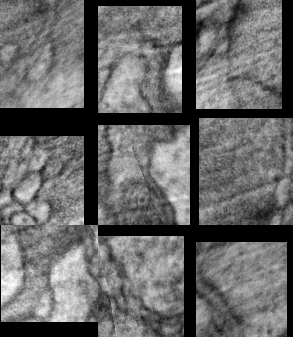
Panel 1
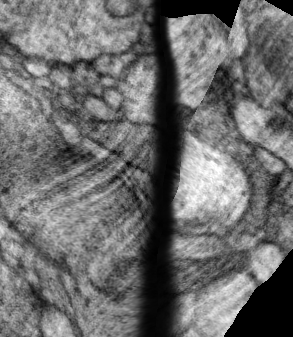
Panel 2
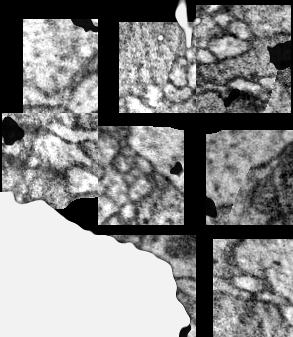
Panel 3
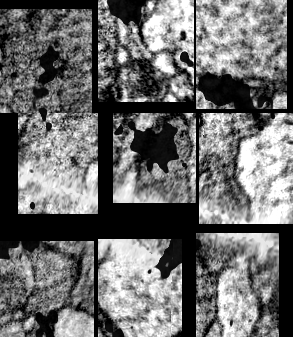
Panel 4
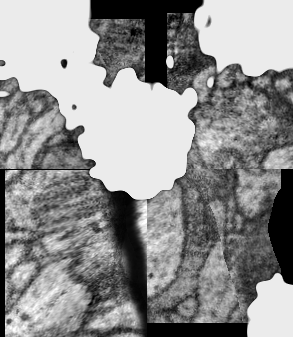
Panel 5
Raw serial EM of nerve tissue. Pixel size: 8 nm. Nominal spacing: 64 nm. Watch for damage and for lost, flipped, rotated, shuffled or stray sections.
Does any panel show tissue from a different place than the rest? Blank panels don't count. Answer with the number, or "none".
none

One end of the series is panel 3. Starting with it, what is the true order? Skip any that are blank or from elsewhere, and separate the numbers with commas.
3, 2, 1, 4, 5

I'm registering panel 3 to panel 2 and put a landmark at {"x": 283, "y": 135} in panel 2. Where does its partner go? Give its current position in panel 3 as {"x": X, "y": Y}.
{"x": 187, "y": 253}

